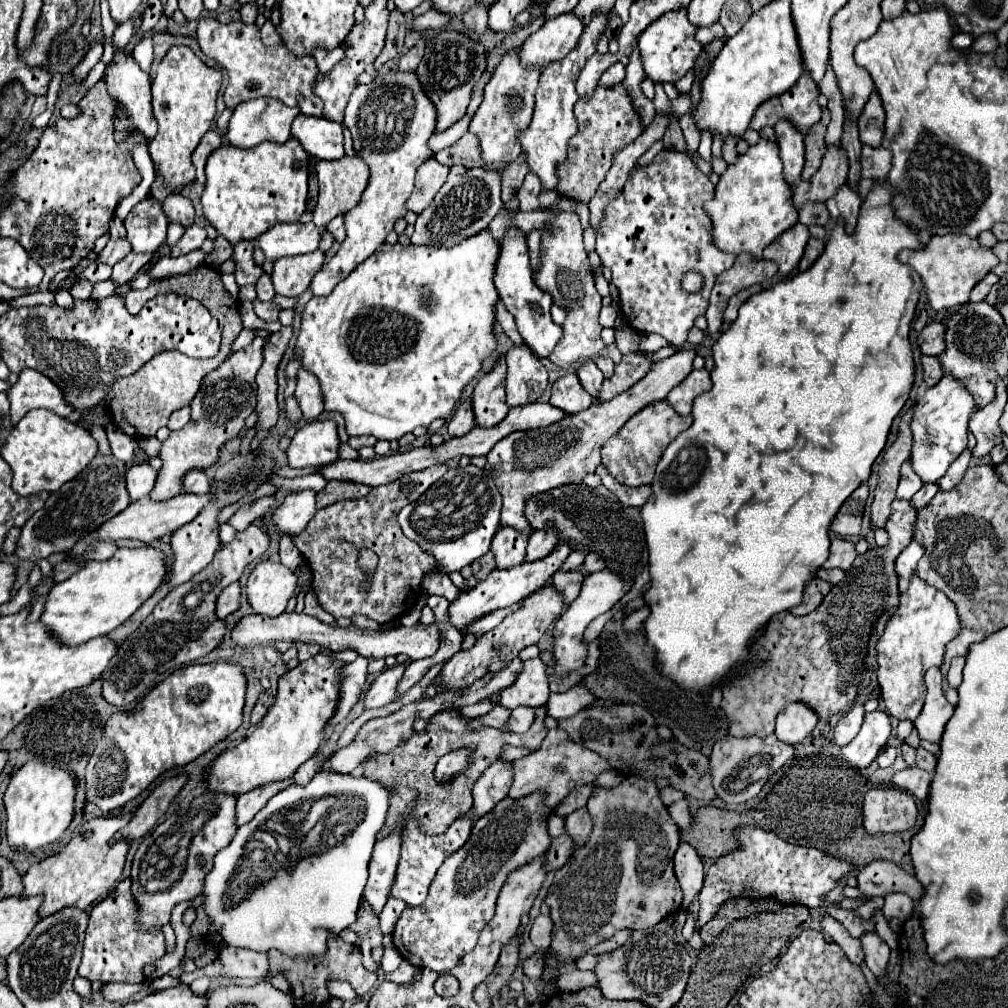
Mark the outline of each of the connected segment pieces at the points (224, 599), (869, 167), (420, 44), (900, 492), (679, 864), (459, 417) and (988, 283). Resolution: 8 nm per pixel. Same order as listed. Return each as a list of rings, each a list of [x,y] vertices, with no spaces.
[[[235,581],[233,585],[229,585],[217,599],[217,617],[225,619],[227,615],[235,613],[241,605],[241,587],[239,581]]]
[[[863,145],[861,175],[867,179],[887,179],[887,169],[891,169],[891,151],[885,147]]]
[[[421,37],[401,59],[399,59],[399,71],[415,71],[423,53],[425,53],[425,45],[427,45],[427,39]]]
[[[907,459],[901,467],[901,479],[899,479],[899,487],[897,487],[897,497],[903,497],[903,499],[911,499],[919,487],[923,485],[921,477],[913,471],[911,467],[911,461]]]
[[[679,845],[675,857],[673,857],[673,863],[675,863],[675,877],[683,889],[683,907],[687,909],[693,901],[693,897],[701,891],[703,887],[703,863],[701,863],[701,857],[691,851],[689,845]]]
[[[469,397],[459,401],[459,405],[457,405],[457,409],[455,409],[447,427],[449,427],[451,437],[461,437],[475,427],[475,415],[473,415],[473,407],[471,407]]]
[[[989,273],[983,281],[979,281],[975,287],[973,287],[973,291],[971,291],[971,303],[977,303],[977,301],[983,301],[985,297],[987,297],[987,293],[991,291],[991,287],[995,285],[999,281],[999,277],[995,275],[995,273]]]

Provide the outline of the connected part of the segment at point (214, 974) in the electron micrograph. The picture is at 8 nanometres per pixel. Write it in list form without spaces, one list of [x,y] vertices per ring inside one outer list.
[[[223,947],[213,963],[191,973],[183,973],[180,980],[183,984],[190,985],[201,977],[209,977],[209,979],[265,977],[267,971],[269,971],[269,953],[259,953],[259,951],[239,949],[239,947],[227,947],[227,949]]]

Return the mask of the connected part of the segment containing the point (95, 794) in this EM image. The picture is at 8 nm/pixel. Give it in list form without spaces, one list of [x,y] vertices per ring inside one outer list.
[[[217,661],[205,665],[189,665],[171,673],[171,677],[163,679],[159,685],[151,689],[143,697],[143,701],[125,713],[115,713],[105,723],[105,733],[95,745],[95,751],[89,759],[85,781],[87,781],[87,799],[95,803],[101,811],[109,813],[113,809],[121,809],[125,803],[135,799],[141,791],[149,787],[161,773],[183,767],[209,751],[215,743],[223,741],[229,733],[233,733],[243,721],[243,705],[245,705],[245,689],[247,679],[241,665]]]

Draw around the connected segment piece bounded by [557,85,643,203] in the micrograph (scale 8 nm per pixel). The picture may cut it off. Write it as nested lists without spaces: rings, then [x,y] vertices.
[[[615,85],[611,89],[597,87],[591,99],[579,99],[575,103],[575,117],[577,117],[579,129],[569,139],[567,161],[557,169],[557,179],[559,179],[557,191],[563,197],[589,203],[599,183],[605,179],[605,173],[613,163],[613,155],[625,149],[643,133],[643,123],[639,113],[635,113],[631,97],[623,85]]]

